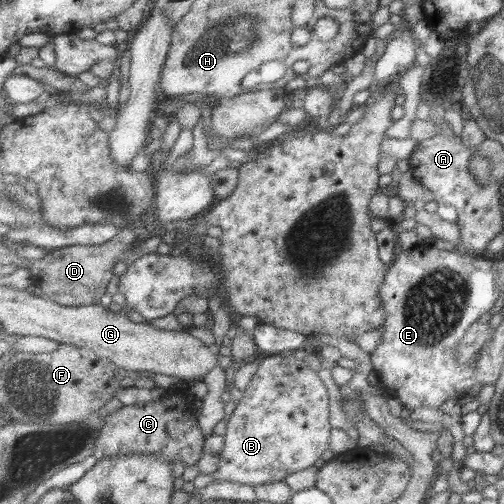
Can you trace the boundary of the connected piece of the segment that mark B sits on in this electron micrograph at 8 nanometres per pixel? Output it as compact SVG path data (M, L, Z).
M290 353L265 357L235 411L227 418L225 450L213 481L235 481L256 487L281 482L293 473L311 468L327 450L332 435L329 394L317 371Z

